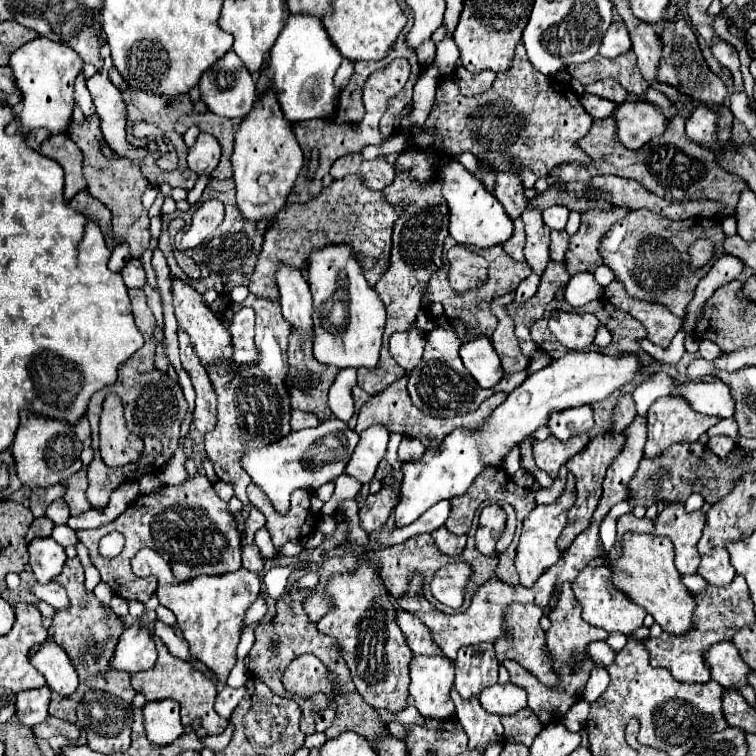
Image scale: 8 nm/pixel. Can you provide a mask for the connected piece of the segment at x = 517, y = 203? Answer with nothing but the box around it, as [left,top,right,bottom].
[495,171,527,219]

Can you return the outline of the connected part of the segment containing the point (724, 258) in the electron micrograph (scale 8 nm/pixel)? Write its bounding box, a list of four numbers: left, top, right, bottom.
[681,255,743,335]

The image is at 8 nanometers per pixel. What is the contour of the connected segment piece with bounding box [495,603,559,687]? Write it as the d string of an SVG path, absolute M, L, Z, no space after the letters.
M513 603L507 609L507 623L511 627L511 635L507 635L507 639L497 639L495 641L495 653L499 663L505 659L513 659L517 663L523 663L523 667L527 667L541 683L553 687L559 683L557 675L551 669L549 663L549 655L545 651L545 631L539 625L539 619L543 617L543 609L535 607L535 605L521 605L521 603Z

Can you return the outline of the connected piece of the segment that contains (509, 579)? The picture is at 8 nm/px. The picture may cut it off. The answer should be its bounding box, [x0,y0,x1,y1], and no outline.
[495,535,519,585]

